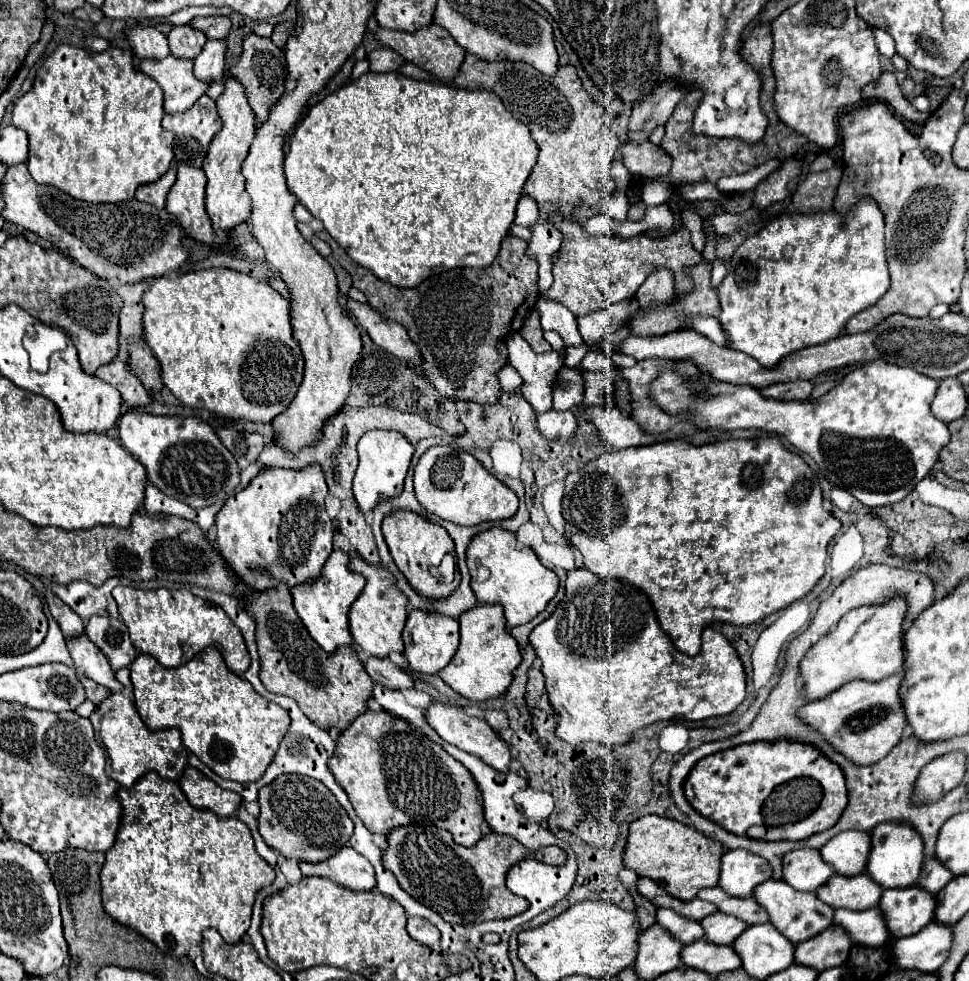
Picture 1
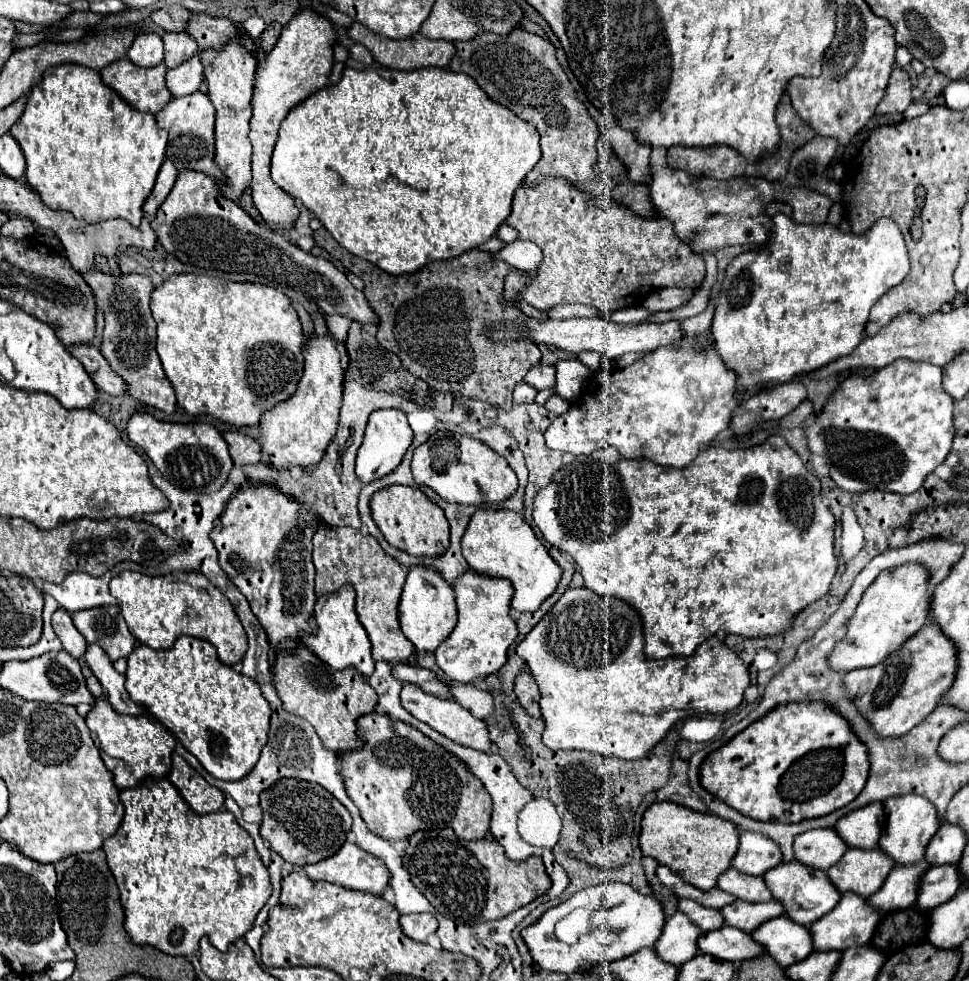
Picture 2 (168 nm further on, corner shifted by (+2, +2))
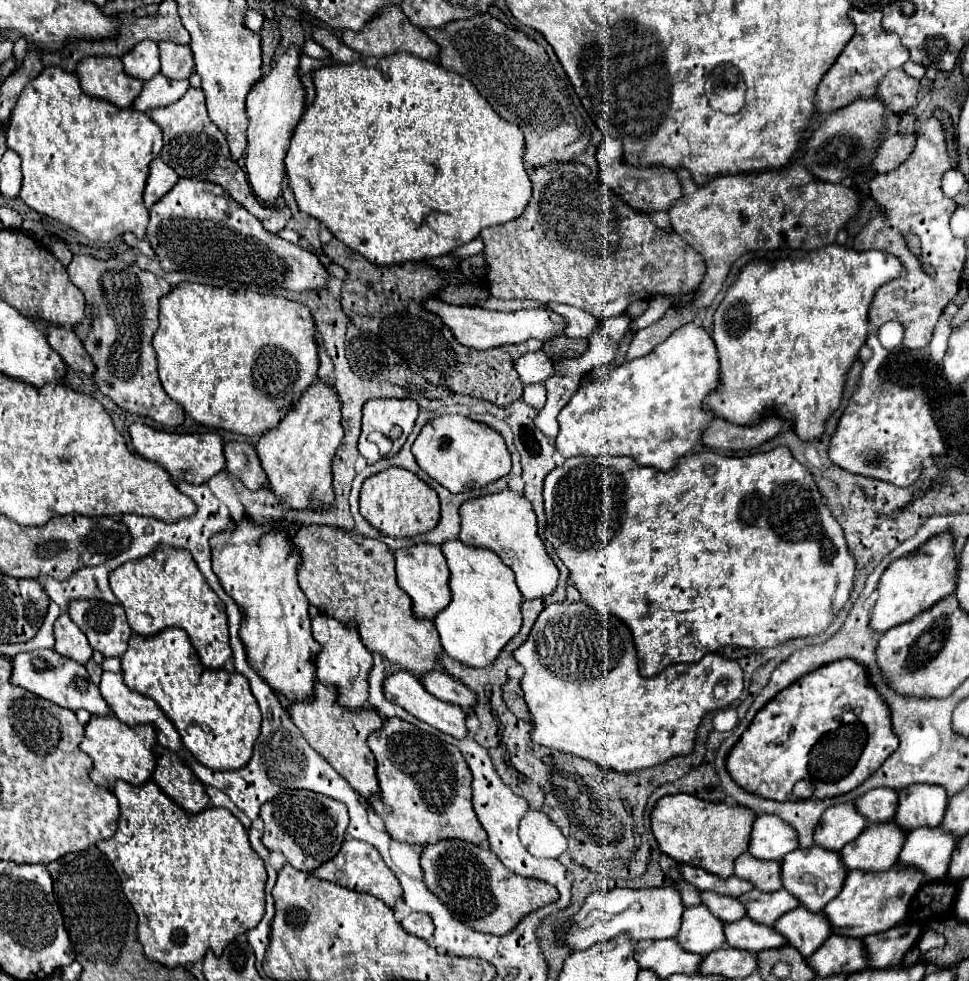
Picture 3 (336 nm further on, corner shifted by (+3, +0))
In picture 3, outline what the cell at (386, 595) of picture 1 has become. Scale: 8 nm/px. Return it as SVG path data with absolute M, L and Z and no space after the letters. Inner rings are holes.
M325 525L299 527L291 543L301 553L297 571L301 591L323 615L343 625L353 623L371 653L381 653L401 669L425 675L441 667L437 629L431 619L415 617L411 597L397 585L393 551L385 543Z

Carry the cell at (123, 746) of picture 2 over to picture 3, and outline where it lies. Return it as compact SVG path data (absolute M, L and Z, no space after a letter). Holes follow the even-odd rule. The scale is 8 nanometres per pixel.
M115 715L91 717L91 721L85 725L85 737L81 741L81 751L93 759L93 767L89 769L91 781L105 789L111 789L113 781L117 779L123 779L133 785L143 785L153 775L155 739L157 735L151 725L129 727Z

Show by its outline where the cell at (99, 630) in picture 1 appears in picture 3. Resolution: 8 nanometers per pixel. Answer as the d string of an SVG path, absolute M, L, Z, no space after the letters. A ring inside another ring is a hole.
M73 599L69 601L67 613L71 621L77 623L87 635L87 641L93 649L101 651L105 657L119 657L125 653L131 627L121 605L97 599Z

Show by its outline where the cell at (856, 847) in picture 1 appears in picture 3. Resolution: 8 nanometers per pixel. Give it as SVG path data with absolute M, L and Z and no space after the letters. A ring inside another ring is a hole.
M871 789L857 799L857 809L861 809L869 823L889 821L897 811L897 789Z

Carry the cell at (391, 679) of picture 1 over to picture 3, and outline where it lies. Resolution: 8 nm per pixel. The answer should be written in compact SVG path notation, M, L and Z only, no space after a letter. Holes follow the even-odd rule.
M433 671L421 677L425 689L433 695L437 695L441 701L449 701L455 703L463 709L473 709L477 705L477 695L475 691L471 691L467 685L463 685L461 681L453 679L451 675L443 673L443 671Z

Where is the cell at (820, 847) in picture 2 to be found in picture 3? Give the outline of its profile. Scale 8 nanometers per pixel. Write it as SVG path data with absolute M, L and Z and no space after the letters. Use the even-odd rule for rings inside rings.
M855 803L833 805L823 813L821 825L817 825L815 843L833 851L841 851L865 829L865 825L867 819L857 811Z

